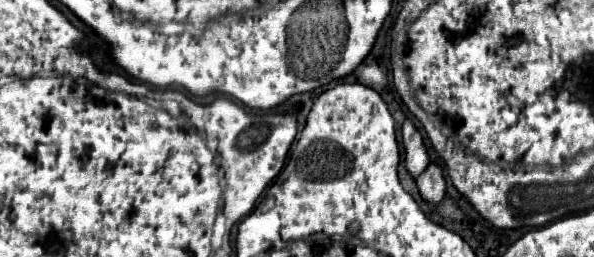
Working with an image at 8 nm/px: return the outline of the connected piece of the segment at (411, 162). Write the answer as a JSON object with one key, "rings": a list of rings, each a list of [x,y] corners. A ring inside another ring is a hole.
{"rings":[[[407,118],[403,122],[403,144],[405,144],[405,166],[413,178],[417,178],[429,164],[429,154],[421,132]]]}

